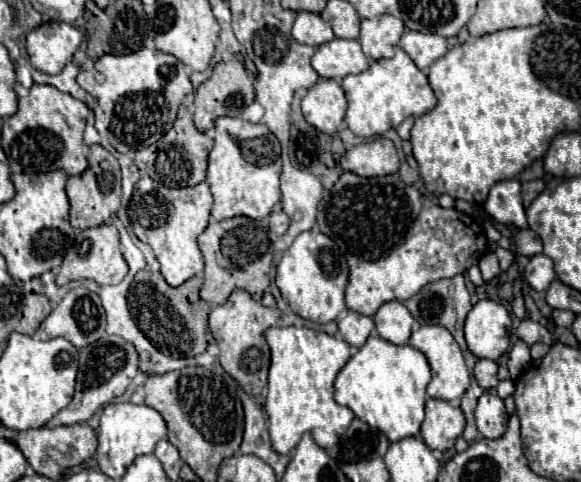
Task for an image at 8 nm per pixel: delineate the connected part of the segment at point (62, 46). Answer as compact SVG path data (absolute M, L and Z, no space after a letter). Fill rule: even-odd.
M45 22L27 34L31 64L45 74L59 74L79 48L83 34L67 22Z

